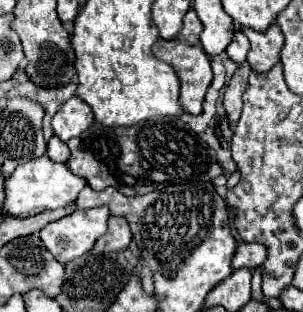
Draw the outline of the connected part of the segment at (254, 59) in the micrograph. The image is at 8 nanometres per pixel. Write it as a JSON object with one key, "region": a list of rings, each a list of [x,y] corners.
{"region":[[[274,22],[264,32],[256,32],[252,28],[240,28],[240,30],[248,36],[248,40],[252,44],[252,48],[248,52],[248,64],[252,66],[252,70],[268,72],[280,60],[280,50],[284,46],[280,26]]]}

